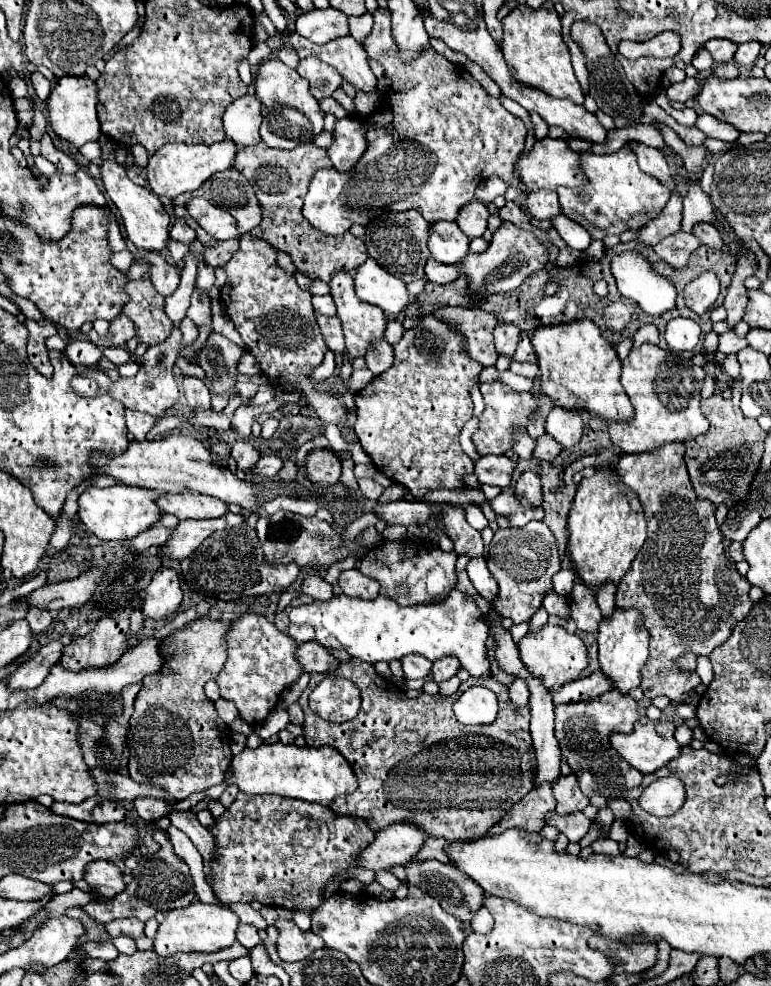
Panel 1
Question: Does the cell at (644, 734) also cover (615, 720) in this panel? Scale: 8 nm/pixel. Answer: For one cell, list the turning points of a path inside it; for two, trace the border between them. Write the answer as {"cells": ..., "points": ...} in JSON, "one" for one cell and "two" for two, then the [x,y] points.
{"cells":"two","points":[[625,760],[614,749],[610,737],[613,737],[614,733],[623,733],[624,735],[633,733],[634,727],[639,723]]}

